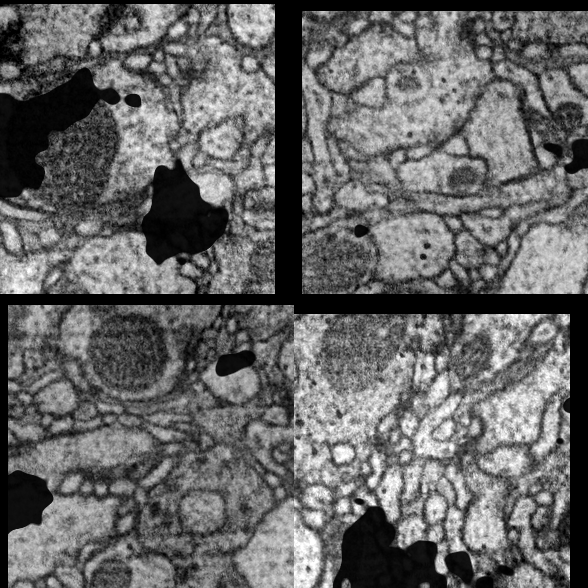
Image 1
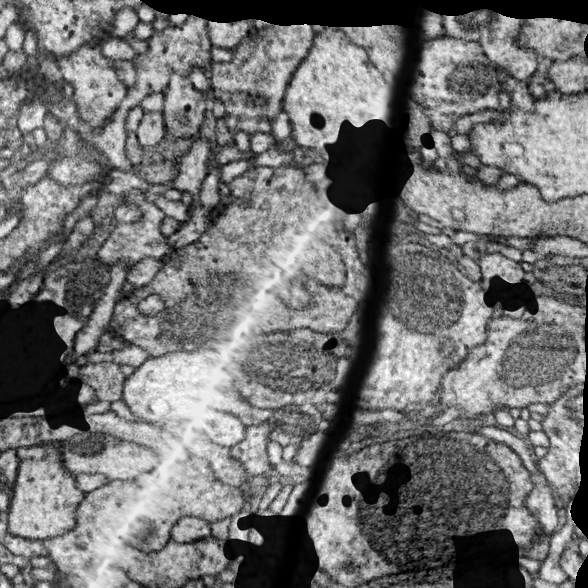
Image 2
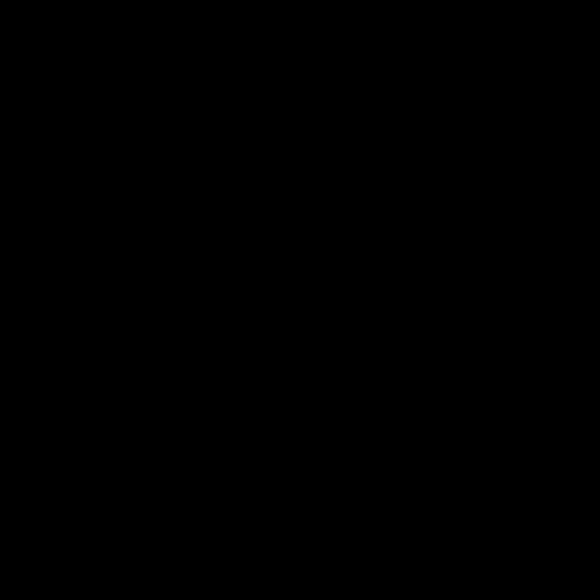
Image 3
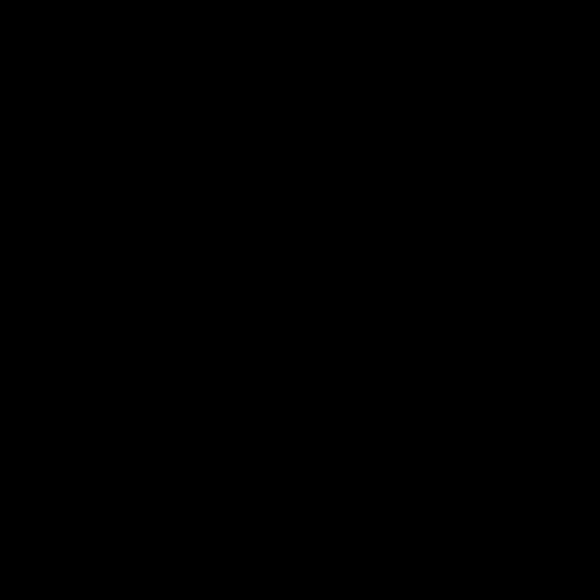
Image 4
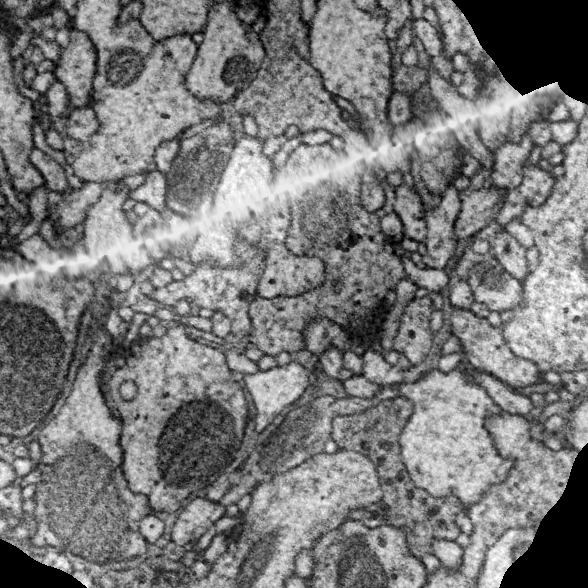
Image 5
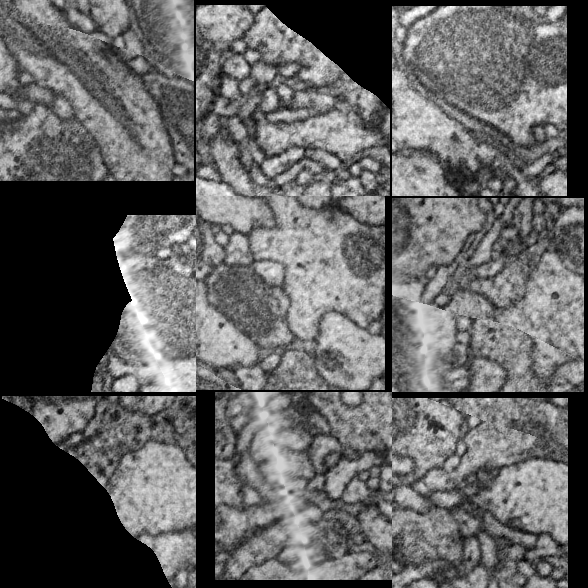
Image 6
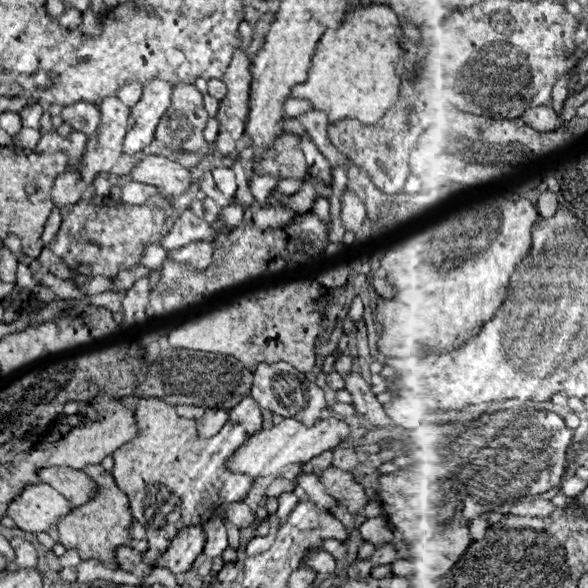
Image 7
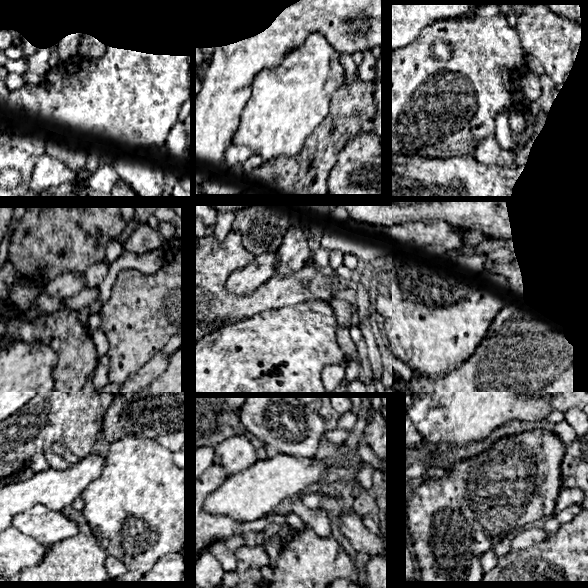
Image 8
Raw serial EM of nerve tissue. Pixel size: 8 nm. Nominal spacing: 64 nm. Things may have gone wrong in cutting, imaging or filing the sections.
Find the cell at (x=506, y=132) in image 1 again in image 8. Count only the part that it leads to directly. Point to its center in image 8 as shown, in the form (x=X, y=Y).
(x=71, y=570)

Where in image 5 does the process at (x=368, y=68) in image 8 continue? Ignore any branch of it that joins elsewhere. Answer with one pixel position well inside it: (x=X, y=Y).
(x=449, y=554)

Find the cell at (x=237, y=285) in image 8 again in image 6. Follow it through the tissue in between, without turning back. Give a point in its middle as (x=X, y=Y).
(x=488, y=376)

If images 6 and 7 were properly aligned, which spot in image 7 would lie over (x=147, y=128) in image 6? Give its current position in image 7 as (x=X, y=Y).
(x=459, y=164)

